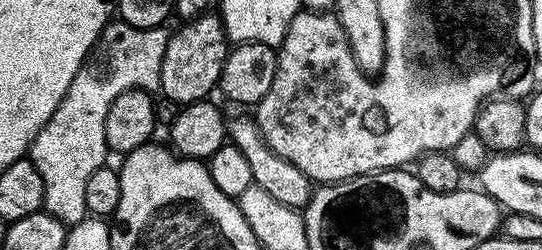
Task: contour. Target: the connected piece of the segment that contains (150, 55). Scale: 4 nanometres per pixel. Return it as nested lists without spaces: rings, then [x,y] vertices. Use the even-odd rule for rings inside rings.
[[[112,19],[103,28],[100,37],[105,43],[103,62],[84,65],[77,71],[73,83],[69,83],[69,91],[64,95],[63,102],[53,111],[53,115],[45,123],[45,127],[31,140],[29,160],[41,175],[45,183],[45,199],[43,209],[52,213],[58,221],[70,227],[89,216],[85,207],[85,187],[93,171],[97,171],[108,160],[109,148],[106,143],[106,116],[110,105],[122,92],[140,89],[153,93],[159,89],[161,66],[164,62],[165,49],[168,47],[170,30],[164,26],[138,28],[122,19]]]

